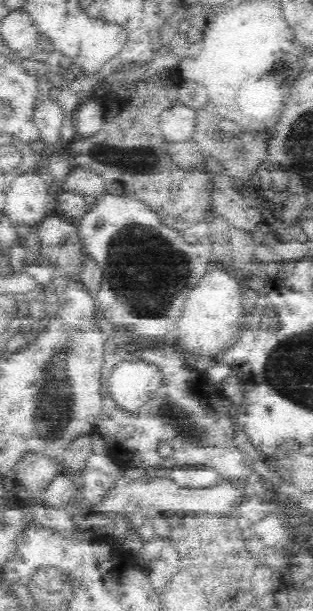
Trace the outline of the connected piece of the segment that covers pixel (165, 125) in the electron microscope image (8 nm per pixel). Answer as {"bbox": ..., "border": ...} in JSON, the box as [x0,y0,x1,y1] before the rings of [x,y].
{"bbox":[159,103,196,142],"border":[[[182,103],[165,108],[160,113],[159,127],[166,142],[182,142],[192,136],[196,124],[195,110]]]}

